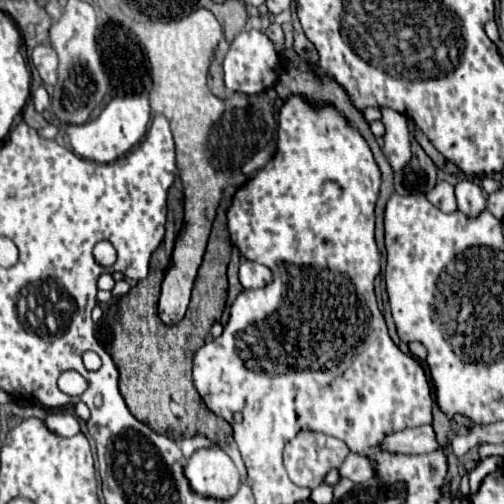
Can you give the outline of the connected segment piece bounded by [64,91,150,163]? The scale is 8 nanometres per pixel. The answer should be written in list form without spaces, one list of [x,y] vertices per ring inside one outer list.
[[[146,91],[144,95],[118,95],[104,107],[104,111],[96,119],[82,125],[66,125],[64,131],[70,137],[74,153],[98,163],[108,163],[140,143],[140,139],[148,129],[148,121],[150,121],[150,101]]]

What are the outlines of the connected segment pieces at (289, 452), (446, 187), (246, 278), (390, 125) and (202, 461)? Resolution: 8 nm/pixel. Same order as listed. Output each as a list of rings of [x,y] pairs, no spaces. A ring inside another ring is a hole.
[[[300,431],[284,448],[284,467],[291,481],[300,487],[316,488],[325,472],[340,467],[348,455],[344,441],[316,433]]]
[[[440,181],[440,185],[436,185],[434,189],[428,191],[428,201],[432,205],[436,205],[440,211],[444,213],[452,213],[456,211],[456,197],[454,197],[454,187],[446,181]]]
[[[242,261],[240,265],[240,283],[244,285],[244,289],[256,289],[256,287],[264,287],[272,281],[272,273],[268,267],[254,263],[254,261]]]
[[[380,107],[380,113],[382,113],[380,121],[386,127],[382,153],[386,155],[390,167],[396,171],[396,169],[402,169],[410,161],[410,131],[408,131],[408,123],[406,123],[406,117],[402,113],[396,113],[394,109]]]
[[[218,447],[198,449],[186,463],[184,475],[194,493],[224,501],[240,487],[240,473],[232,459]]]

